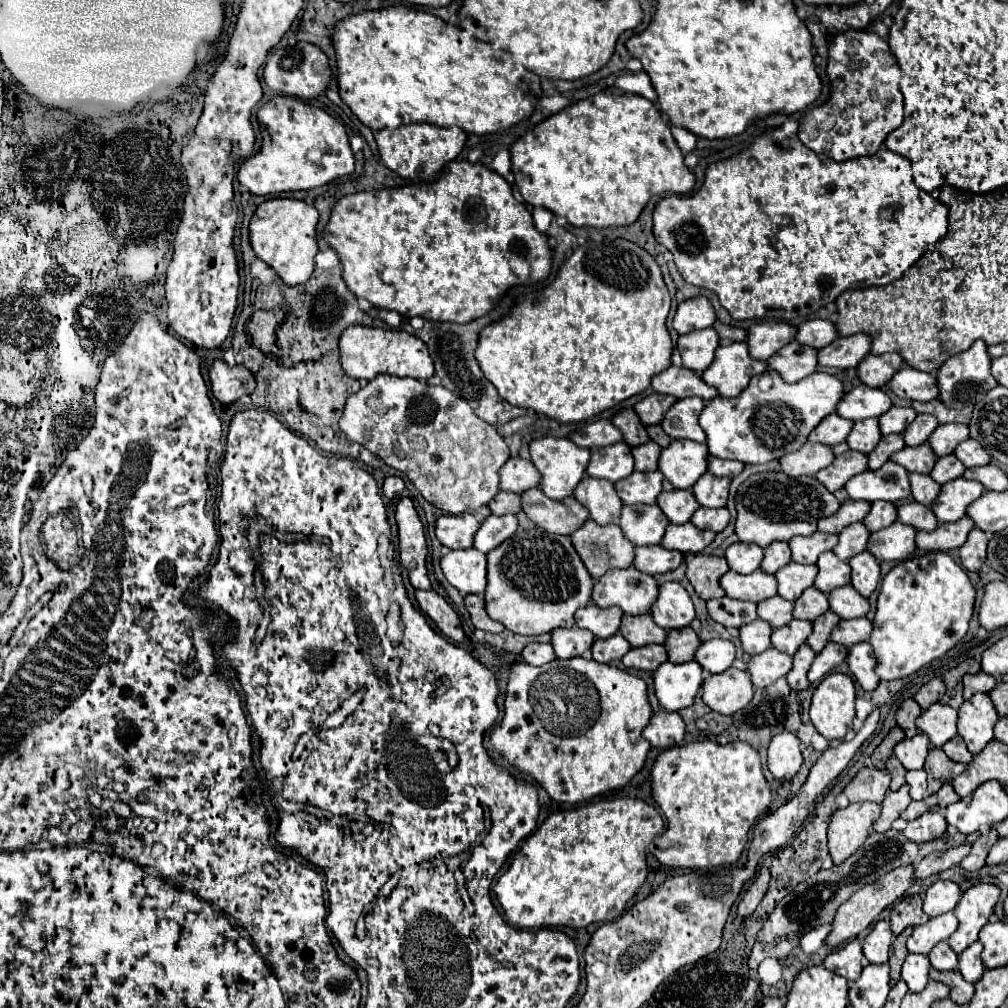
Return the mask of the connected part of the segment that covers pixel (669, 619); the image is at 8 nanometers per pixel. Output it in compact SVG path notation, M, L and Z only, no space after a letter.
M664 582L658 586L658 596L650 608L650 616L660 628L684 628L692 622L694 614L694 604L682 584Z

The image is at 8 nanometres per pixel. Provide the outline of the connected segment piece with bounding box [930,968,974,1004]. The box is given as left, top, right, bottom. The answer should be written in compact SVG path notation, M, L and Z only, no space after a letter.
M932 968L932 970L930 970L930 978L948 984L948 986L950 986L950 998L952 998L956 1004L968 1004L970 998L972 998L972 994L974 994L974 984L966 982L958 970L940 972L940 970L934 970L934 968Z

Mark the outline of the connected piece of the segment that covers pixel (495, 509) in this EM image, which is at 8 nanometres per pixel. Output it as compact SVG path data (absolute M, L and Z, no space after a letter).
M502 490L492 498L488 508L492 510L492 514L516 514L520 512L520 498L518 494Z

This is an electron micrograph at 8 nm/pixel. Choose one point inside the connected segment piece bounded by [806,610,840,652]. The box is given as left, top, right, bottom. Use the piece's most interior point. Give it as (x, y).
(821, 627)

